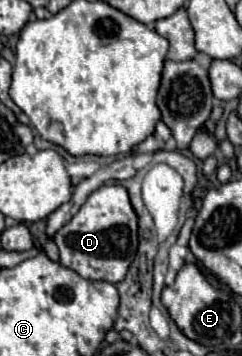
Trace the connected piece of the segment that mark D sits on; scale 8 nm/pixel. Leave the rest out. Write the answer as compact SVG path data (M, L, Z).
M103 184L85 200L73 220L53 234L53 240L61 254L59 262L65 268L75 270L89 280L107 280L111 284L121 282L139 244L137 216L131 208L127 190L121 184Z

